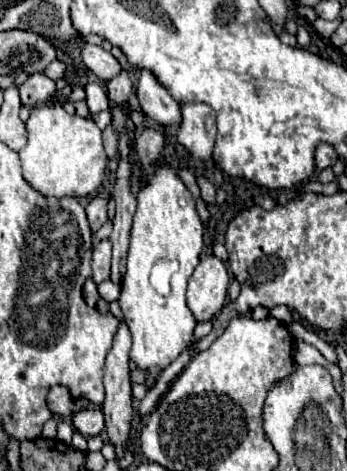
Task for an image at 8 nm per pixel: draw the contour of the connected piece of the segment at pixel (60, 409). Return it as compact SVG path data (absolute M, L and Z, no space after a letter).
M52 387L52 391L48 393L46 401L48 401L48 409L56 417L72 415L72 397L68 395L68 391L64 387Z

